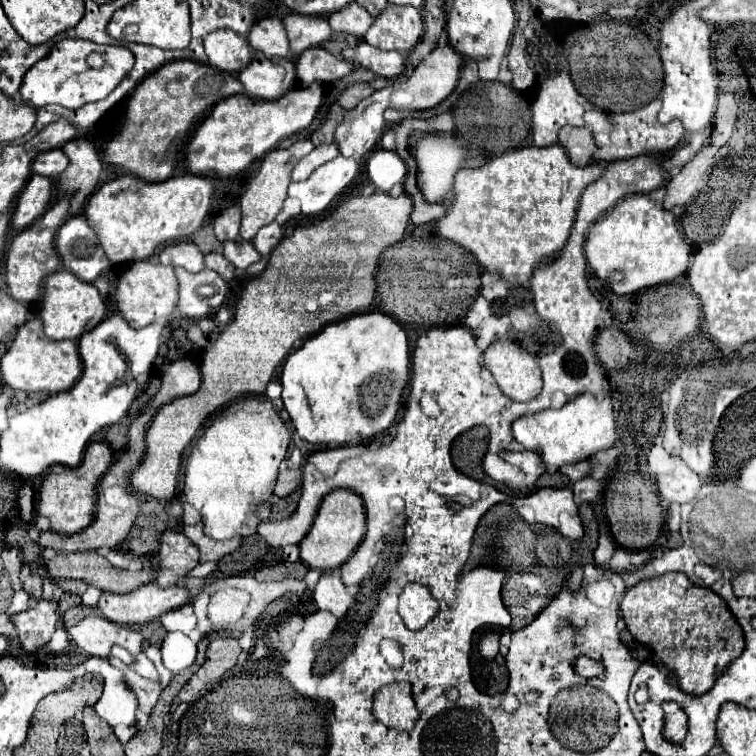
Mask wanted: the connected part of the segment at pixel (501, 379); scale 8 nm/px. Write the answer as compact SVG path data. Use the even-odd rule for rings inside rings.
M493 341L483 353L483 365L493 373L499 389L513 401L529 401L541 393L541 371L535 357L513 341Z

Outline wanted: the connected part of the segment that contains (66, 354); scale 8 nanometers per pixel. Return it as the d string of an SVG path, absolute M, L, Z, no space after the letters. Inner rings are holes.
M31 319L19 327L17 337L1 359L1 373L5 385L25 393L59 393L75 385L81 375L81 357L75 341L55 341L43 333L43 321Z

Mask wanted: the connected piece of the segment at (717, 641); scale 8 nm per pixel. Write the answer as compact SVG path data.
M667 573L639 581L625 591L621 615L633 639L651 649L651 653L675 675L683 693L707 693L745 647L739 623L731 617L723 599L715 597L705 587L691 585L685 573Z

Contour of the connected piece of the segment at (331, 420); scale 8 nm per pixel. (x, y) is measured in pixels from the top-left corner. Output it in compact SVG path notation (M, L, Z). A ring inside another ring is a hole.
M379 311L325 325L287 357L281 373L283 403L299 437L327 447L357 445L391 427L407 381L405 327Z

